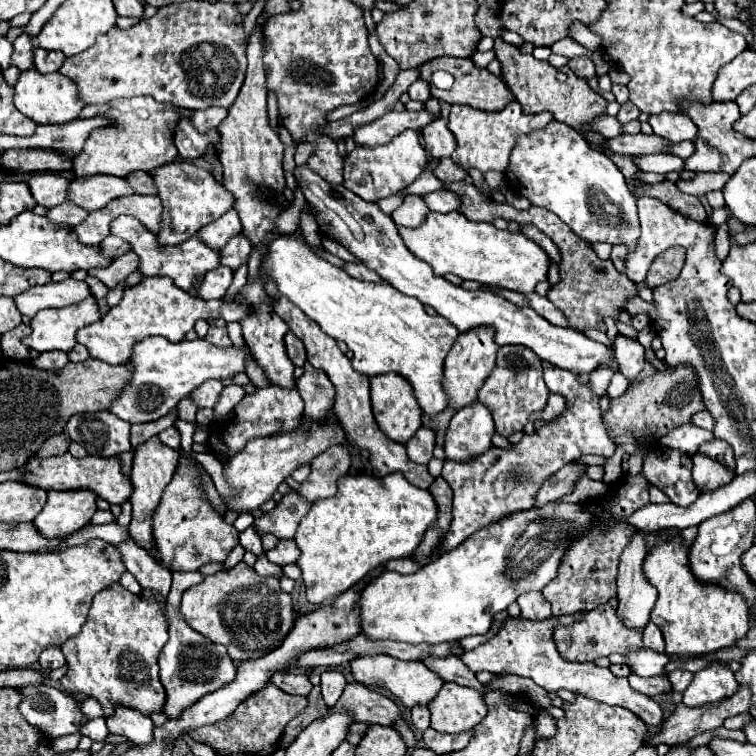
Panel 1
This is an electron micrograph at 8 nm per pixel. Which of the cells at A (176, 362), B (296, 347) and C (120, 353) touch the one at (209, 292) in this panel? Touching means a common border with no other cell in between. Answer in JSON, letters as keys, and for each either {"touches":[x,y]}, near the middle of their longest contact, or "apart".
{"A":"apart","B":"apart","C":{"touches":[204,299]}}

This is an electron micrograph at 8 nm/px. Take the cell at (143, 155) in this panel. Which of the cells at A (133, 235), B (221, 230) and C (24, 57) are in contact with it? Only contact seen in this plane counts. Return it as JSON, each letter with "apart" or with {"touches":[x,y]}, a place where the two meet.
{"A":"apart","B":"apart","C":"apart"}

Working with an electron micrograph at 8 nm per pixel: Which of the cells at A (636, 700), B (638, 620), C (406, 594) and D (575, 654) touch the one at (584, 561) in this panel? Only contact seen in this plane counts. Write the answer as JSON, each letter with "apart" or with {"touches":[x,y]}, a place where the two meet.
{"A":{"touches":[566,614]},"B":{"touches":[619,563]},"C":{"touches":[564,556]},"D":{"touches":[598,606]}}

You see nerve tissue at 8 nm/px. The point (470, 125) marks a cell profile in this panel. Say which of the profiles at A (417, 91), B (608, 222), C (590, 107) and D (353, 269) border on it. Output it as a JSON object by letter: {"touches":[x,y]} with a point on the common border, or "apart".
{"A":"apart","B":{"touches":[521,135]},"C":{"touches":[533,113]},"D":"apart"}

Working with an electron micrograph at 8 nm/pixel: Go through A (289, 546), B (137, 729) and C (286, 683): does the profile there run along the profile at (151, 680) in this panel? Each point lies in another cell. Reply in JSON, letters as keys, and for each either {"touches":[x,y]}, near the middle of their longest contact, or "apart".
{"A":"apart","B":{"touches":[130,707]},"C":"apart"}

